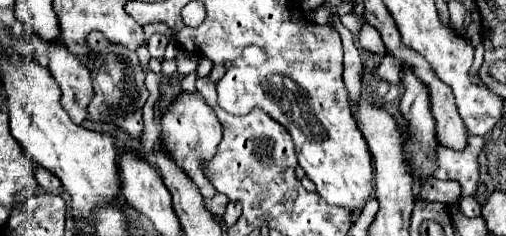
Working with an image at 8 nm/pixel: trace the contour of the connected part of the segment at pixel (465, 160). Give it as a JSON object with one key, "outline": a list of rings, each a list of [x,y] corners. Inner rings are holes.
{"outline":[[[469,133],[469,144],[463,152],[454,152],[440,145],[437,148],[439,170],[435,172],[435,178],[459,180],[463,186],[461,196],[473,196],[479,182],[479,154],[483,144],[483,138]]]}

